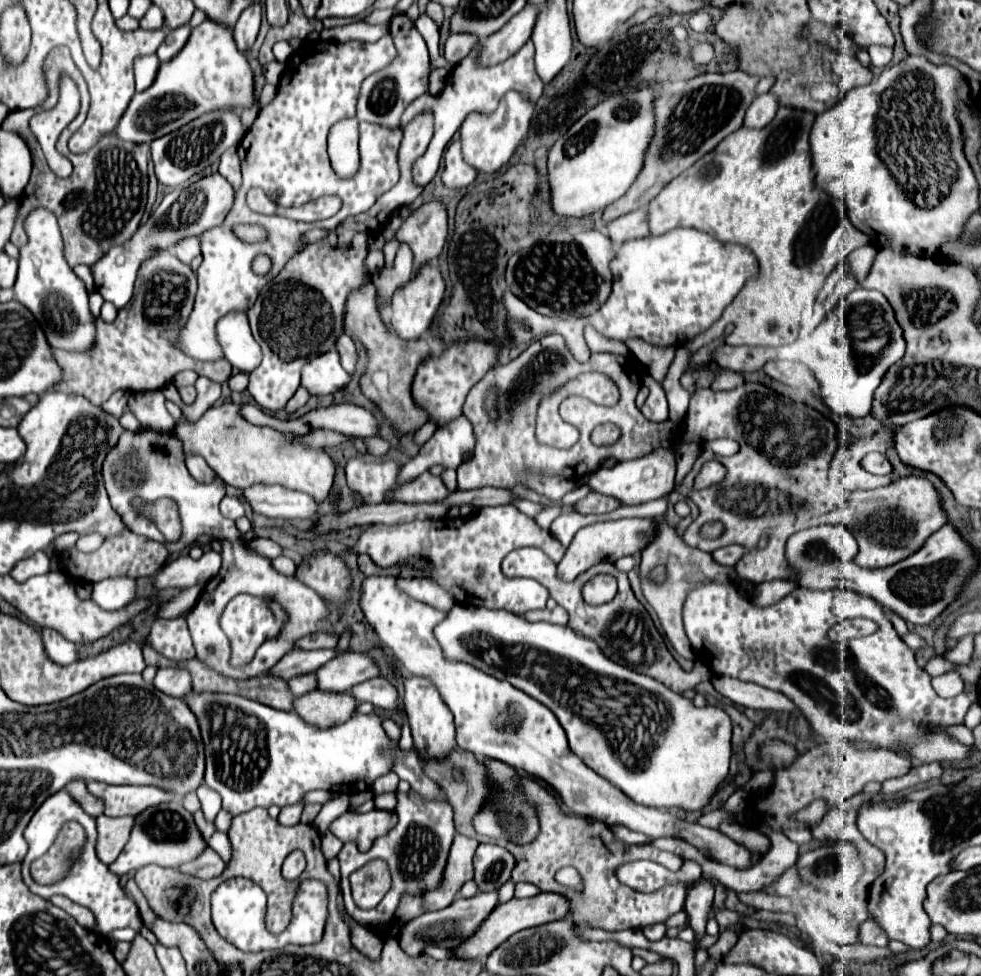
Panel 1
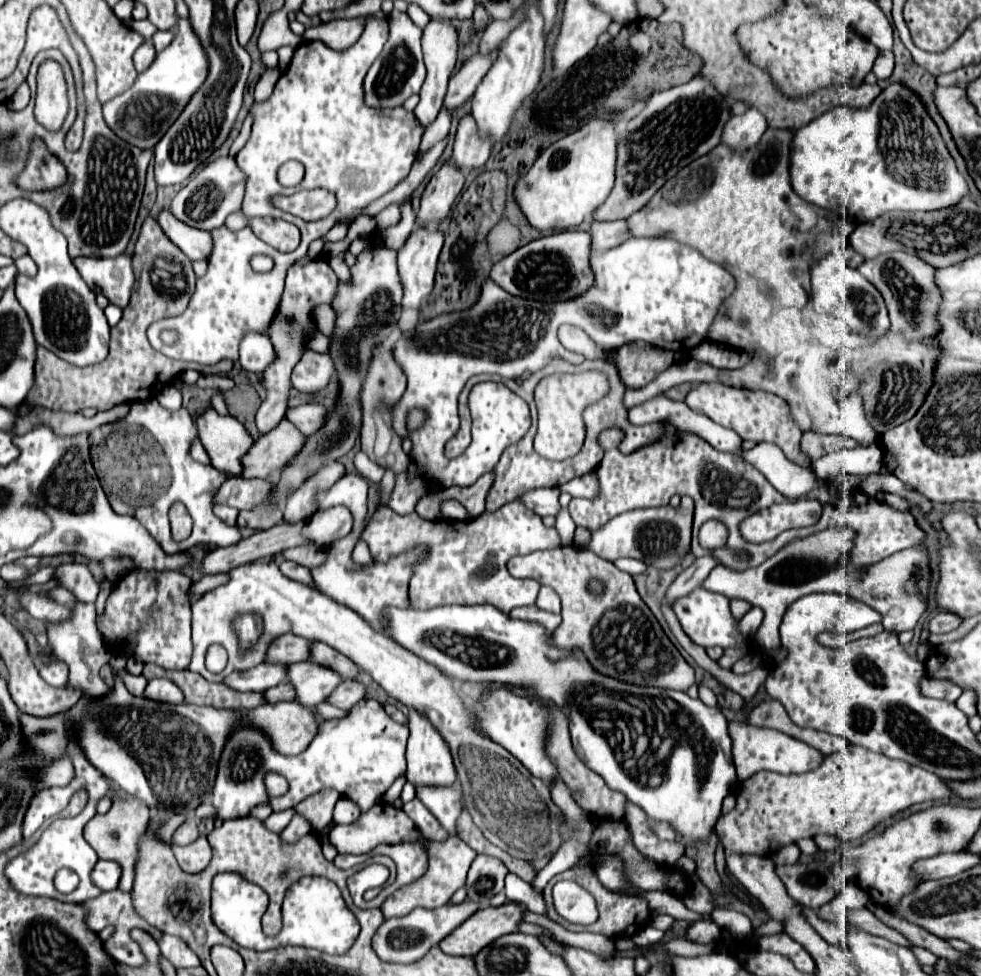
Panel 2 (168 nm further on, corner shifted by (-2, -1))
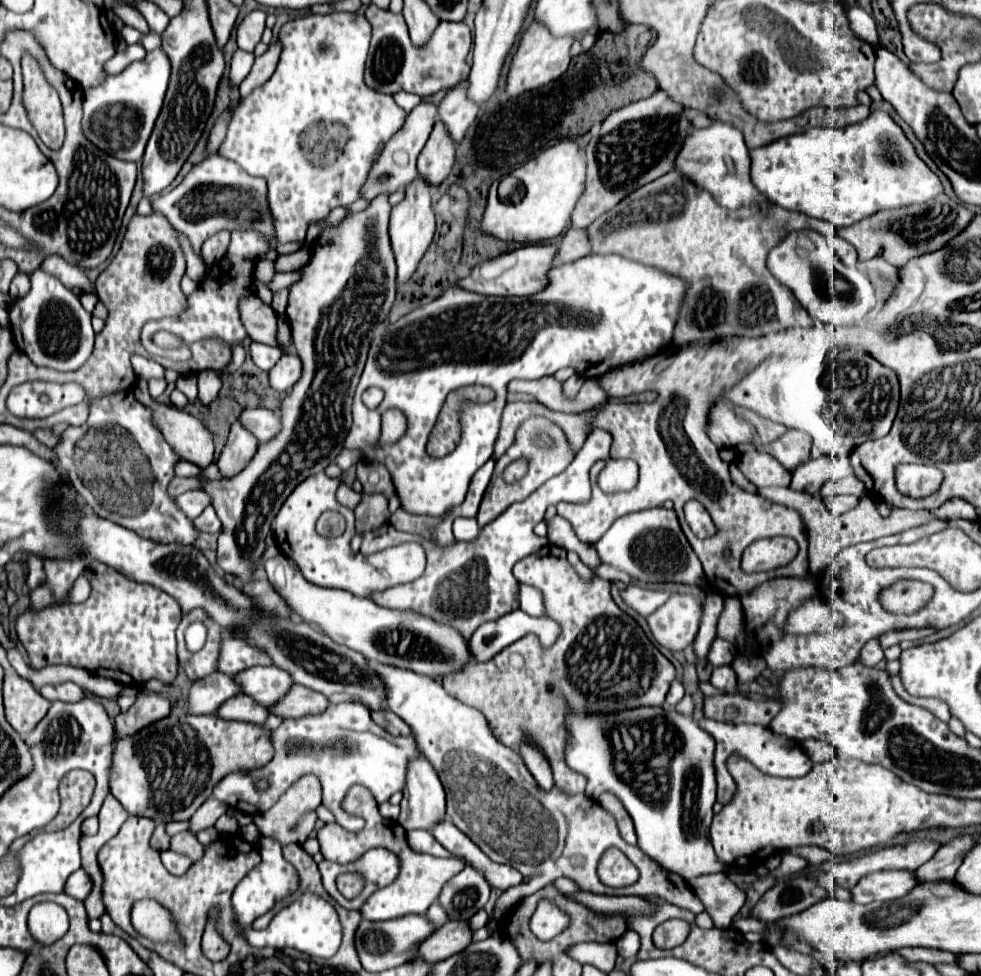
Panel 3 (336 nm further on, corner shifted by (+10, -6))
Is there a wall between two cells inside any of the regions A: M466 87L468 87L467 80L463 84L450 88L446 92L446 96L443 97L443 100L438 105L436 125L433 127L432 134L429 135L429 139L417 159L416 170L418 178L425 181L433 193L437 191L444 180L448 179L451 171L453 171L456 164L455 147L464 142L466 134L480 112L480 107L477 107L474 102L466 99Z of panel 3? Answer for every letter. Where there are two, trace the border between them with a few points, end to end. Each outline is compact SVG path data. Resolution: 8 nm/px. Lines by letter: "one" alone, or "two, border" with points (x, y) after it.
A: two, border (437, 119), (441, 122), (455, 145)

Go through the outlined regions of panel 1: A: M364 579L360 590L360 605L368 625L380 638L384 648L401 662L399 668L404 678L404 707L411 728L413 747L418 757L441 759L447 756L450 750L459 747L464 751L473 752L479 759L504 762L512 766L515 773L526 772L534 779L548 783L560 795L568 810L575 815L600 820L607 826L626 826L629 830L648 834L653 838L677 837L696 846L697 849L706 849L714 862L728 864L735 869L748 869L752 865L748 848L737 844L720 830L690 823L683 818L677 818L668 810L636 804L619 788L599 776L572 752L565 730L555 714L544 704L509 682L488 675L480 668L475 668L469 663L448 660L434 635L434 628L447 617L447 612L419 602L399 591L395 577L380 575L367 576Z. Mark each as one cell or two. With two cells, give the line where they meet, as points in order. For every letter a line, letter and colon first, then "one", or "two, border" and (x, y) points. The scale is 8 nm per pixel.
A: two, border (403, 674), (409, 673), (425, 676), (436, 687), (453, 717), (456, 746)

